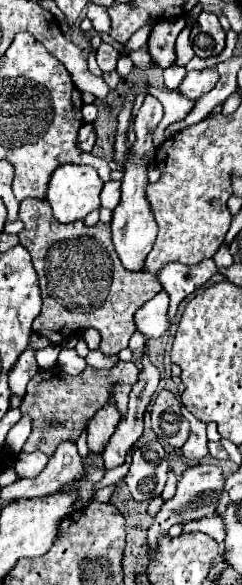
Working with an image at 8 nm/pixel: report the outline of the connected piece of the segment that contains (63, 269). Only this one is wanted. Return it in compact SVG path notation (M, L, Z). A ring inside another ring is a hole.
M42 199L20 201L20 221L24 223L24 229L18 233L20 245L32 255L44 301L40 315L32 323L32 331L60 345L70 335L94 327L102 337L98 349L108 357L118 355L128 347L136 331L134 311L162 291L158 277L122 267L110 239L110 223L96 223L94 227L86 227L82 221L60 223L52 215L50 203Z

